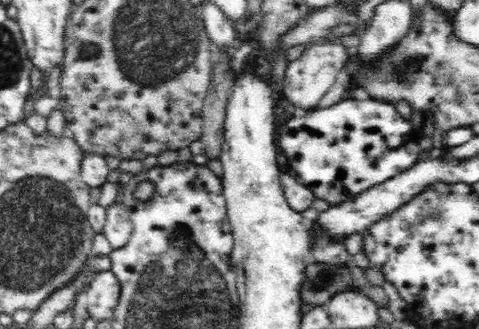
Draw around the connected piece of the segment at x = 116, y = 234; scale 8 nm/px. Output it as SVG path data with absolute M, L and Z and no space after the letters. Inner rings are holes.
M122 202L109 205L106 211L102 233L109 241L112 250L119 250L129 242L132 235L130 214Z

